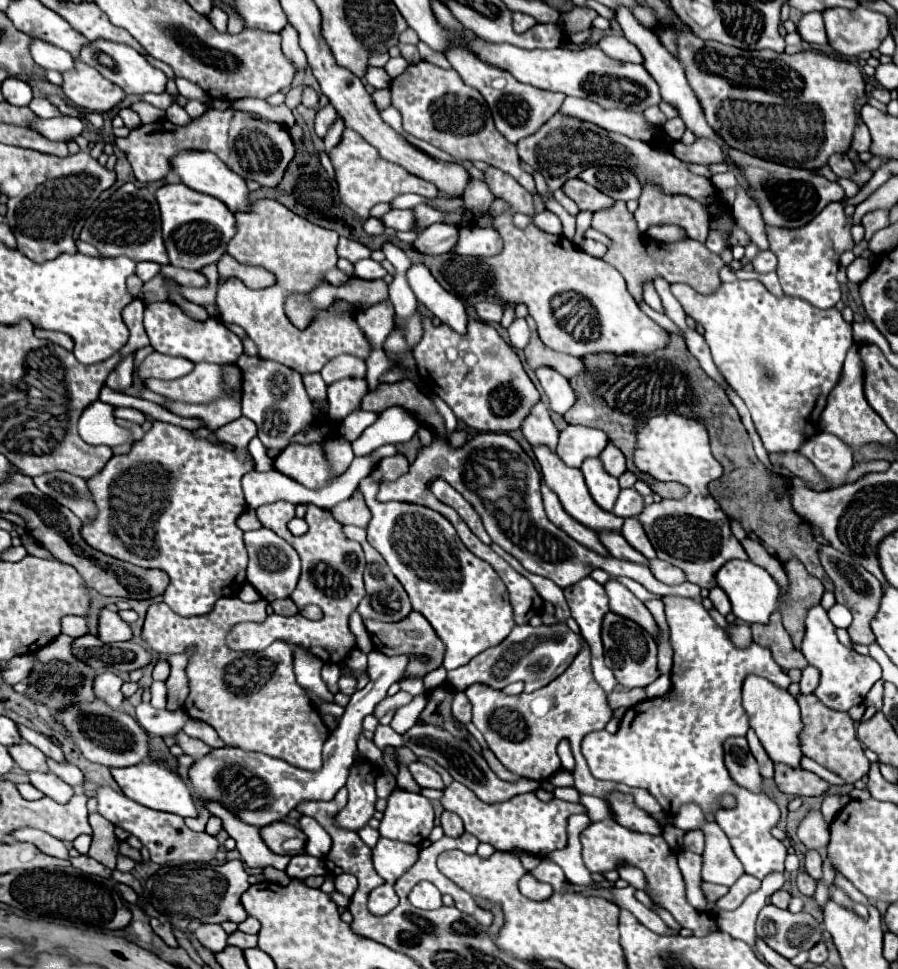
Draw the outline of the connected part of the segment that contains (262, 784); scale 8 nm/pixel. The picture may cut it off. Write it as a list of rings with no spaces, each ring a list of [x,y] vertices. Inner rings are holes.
[[[375,650],[369,654],[367,672],[371,680],[363,690],[351,696],[347,710],[341,716],[339,728],[333,734],[329,734],[327,742],[323,744],[323,768],[319,772],[301,770],[289,766],[279,758],[269,758],[259,752],[245,752],[241,748],[217,748],[211,754],[199,758],[187,772],[195,802],[217,800],[223,806],[227,806],[227,810],[237,814],[243,822],[261,828],[283,820],[291,810],[299,806],[299,802],[333,800],[337,790],[345,786],[349,768],[353,766],[353,758],[357,754],[357,736],[363,732],[361,720],[367,714],[375,712],[375,706],[387,696],[389,686],[401,678],[405,666],[405,656],[385,656]]]

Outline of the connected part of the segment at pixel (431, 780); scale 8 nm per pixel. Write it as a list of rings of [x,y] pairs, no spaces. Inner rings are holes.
[[[415,760],[415,762],[411,762],[407,768],[409,768],[409,772],[411,772],[413,780],[415,780],[421,788],[435,788],[435,790],[443,790],[443,780],[441,780],[441,776],[439,776],[433,768],[429,768],[427,764],[423,764],[423,762]]]

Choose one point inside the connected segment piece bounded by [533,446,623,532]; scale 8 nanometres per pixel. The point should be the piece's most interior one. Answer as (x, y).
(567, 483)

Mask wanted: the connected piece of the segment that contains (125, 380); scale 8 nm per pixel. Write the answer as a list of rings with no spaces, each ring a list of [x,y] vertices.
[[[135,354],[123,358],[123,362],[119,362],[119,366],[115,366],[115,370],[107,376],[105,384],[113,390],[123,390],[131,386],[133,384],[133,360],[135,360]]]

